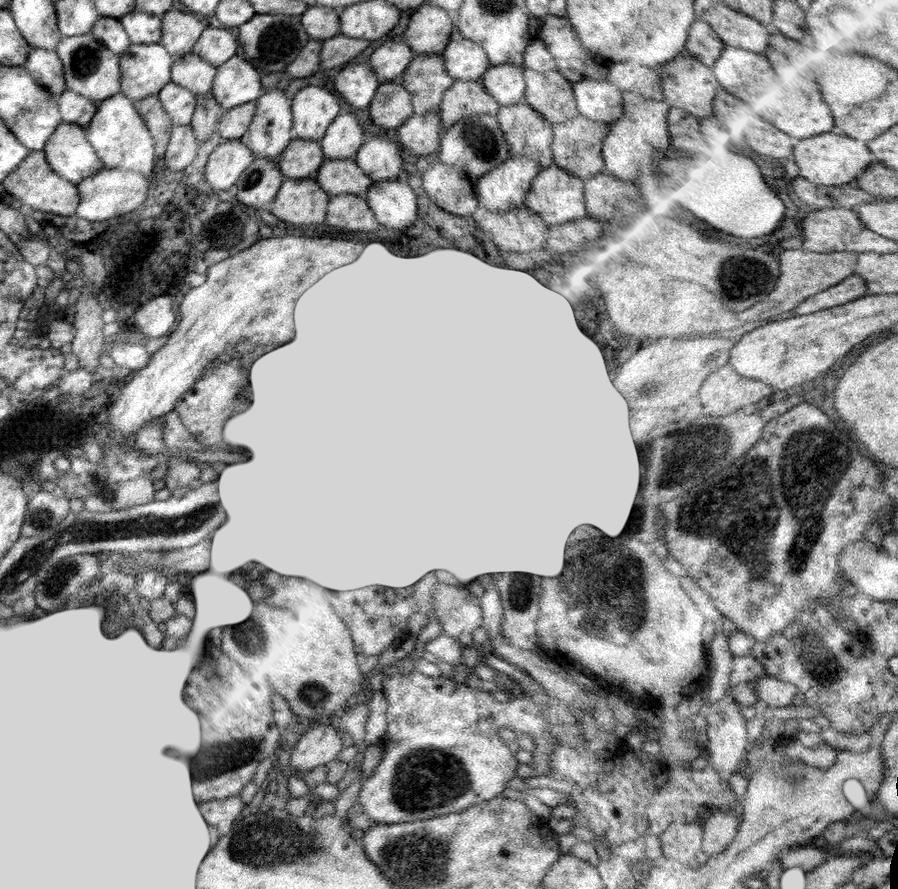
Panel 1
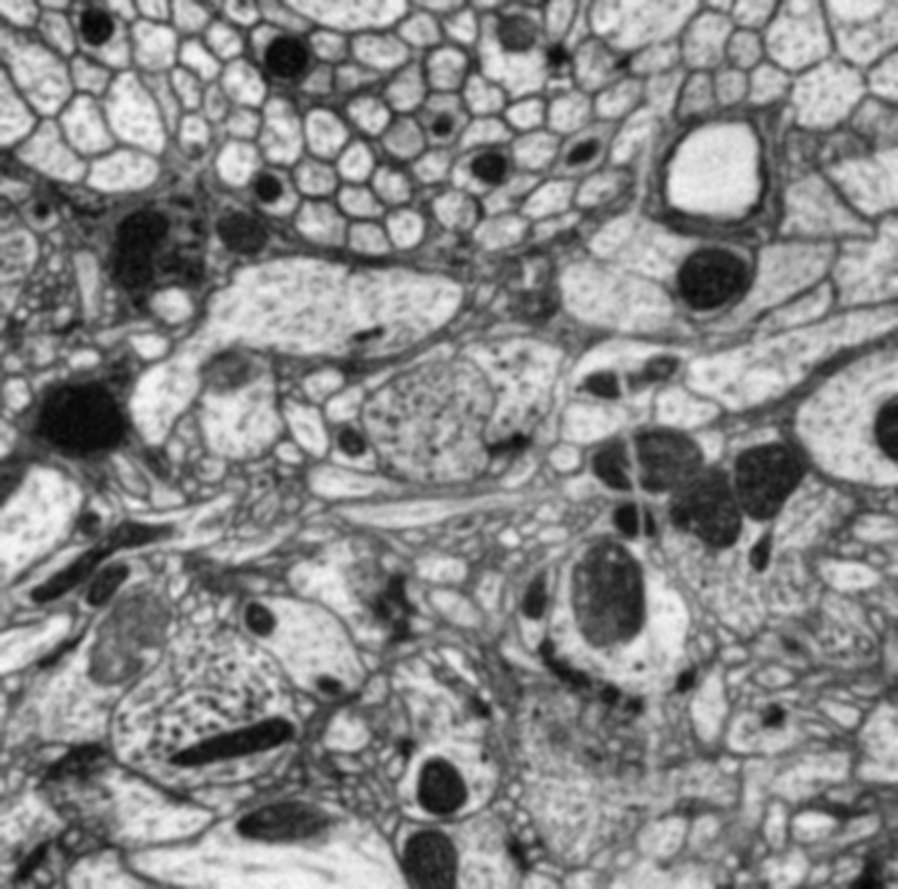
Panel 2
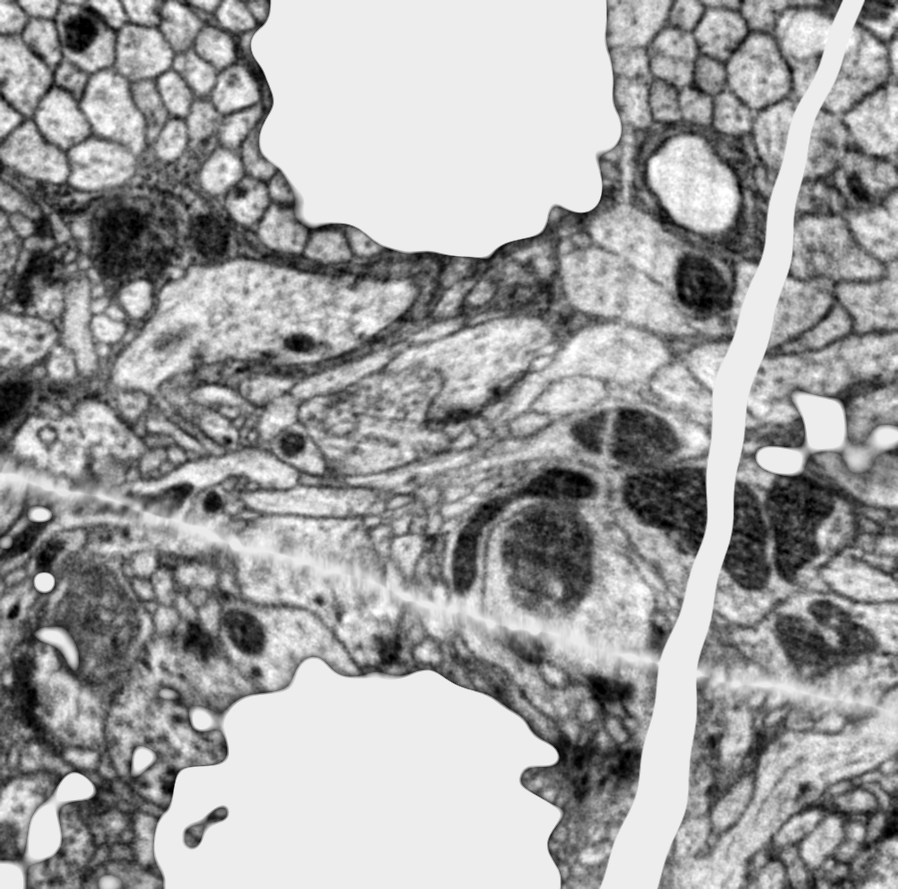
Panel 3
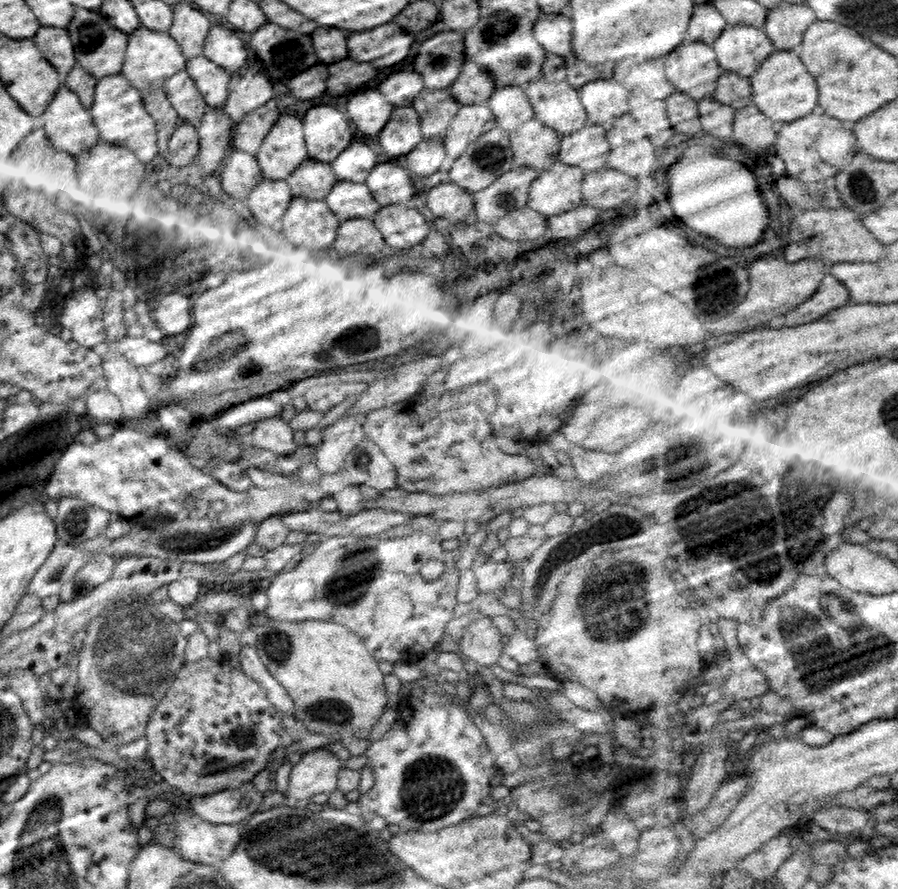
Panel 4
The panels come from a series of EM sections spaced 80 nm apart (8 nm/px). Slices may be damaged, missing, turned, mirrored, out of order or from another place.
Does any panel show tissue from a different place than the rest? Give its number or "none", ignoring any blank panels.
none

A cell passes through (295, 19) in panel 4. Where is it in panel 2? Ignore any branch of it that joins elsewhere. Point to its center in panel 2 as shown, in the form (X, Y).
(272, 12)

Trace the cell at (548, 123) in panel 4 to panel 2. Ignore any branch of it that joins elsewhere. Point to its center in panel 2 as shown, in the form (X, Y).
(569, 113)

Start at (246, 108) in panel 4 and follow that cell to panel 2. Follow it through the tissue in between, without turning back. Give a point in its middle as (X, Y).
(244, 85)

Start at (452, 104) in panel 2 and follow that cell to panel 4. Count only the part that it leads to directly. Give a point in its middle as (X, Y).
(434, 107)

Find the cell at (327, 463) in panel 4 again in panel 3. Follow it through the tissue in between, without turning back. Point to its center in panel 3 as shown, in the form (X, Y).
(280, 414)

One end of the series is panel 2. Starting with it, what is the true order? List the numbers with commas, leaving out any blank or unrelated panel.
2, 1, 3, 4

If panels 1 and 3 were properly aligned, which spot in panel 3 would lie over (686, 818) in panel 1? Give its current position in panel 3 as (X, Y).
(699, 807)

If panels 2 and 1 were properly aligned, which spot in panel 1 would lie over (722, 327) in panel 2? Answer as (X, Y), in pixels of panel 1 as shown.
(762, 313)

